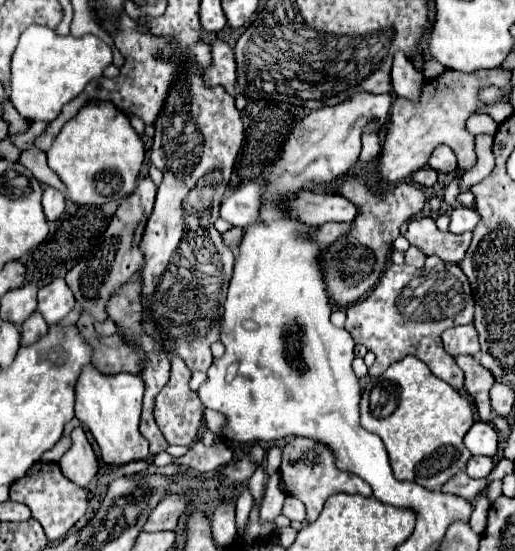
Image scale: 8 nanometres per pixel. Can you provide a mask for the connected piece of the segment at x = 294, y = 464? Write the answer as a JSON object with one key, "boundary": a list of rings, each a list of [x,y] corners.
{"boundary":[[[294,438],[292,442],[288,442],[282,448],[280,472],[282,472],[284,482],[286,482],[286,492],[304,502],[304,506],[306,506],[306,522],[308,524],[318,518],[318,514],[322,512],[324,502],[332,494],[346,492],[346,494],[372,496],[370,486],[362,478],[352,476],[350,472],[348,474],[338,472],[338,468],[334,468],[334,458],[330,456],[330,450],[324,444],[314,444],[312,440],[306,440],[306,438]]]}

